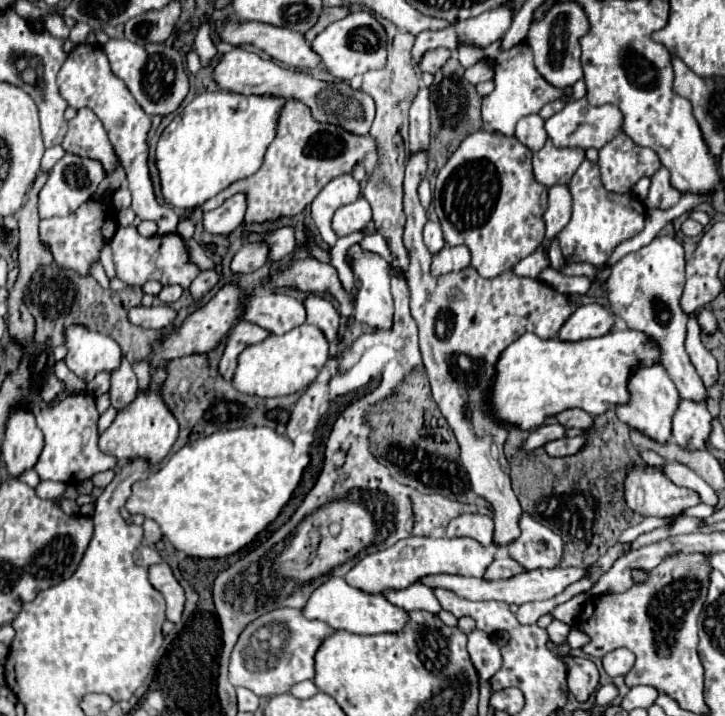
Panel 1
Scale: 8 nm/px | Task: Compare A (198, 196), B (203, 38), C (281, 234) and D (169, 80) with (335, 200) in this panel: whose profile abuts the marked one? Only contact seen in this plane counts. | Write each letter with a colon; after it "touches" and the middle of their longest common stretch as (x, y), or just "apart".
A: apart
B: apart
C: apart
D: apart

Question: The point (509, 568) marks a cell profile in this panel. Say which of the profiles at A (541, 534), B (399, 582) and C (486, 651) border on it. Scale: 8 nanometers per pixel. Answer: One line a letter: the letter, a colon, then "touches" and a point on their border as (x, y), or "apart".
A: touches (515, 559)
B: touches (491, 561)
C: apart

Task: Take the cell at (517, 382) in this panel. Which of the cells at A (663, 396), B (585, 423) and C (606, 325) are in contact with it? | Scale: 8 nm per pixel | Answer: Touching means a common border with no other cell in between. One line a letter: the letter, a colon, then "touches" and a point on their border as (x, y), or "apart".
A: touches (629, 379)
B: touches (574, 408)
C: touches (587, 337)

